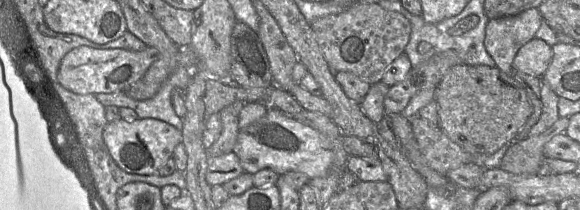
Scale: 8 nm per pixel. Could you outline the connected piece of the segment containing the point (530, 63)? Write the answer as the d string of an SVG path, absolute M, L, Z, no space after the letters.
M533 38L517 52L513 69L541 78L552 59L552 48L542 39Z

